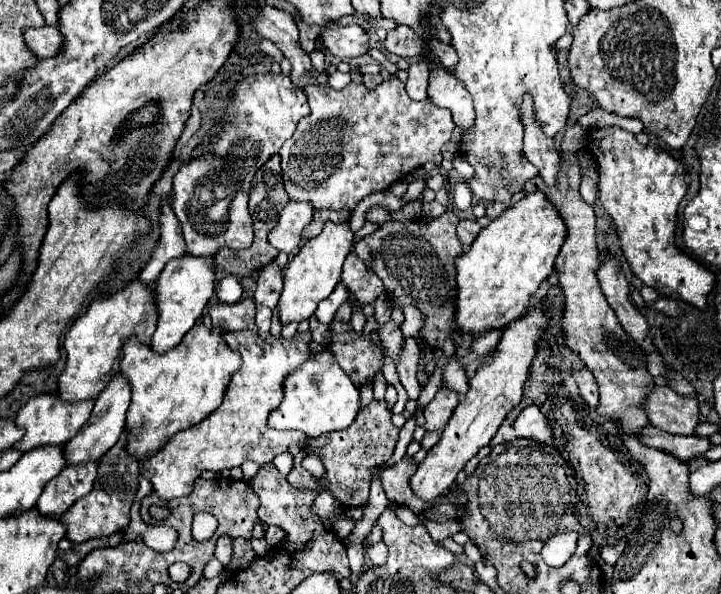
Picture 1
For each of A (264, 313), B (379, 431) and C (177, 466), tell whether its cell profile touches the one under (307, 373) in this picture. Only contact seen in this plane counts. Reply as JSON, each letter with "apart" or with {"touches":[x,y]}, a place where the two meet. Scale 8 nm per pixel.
{"A":"apart","B":{"touches":[335,430]},"C":{"touches":[281,401]}}

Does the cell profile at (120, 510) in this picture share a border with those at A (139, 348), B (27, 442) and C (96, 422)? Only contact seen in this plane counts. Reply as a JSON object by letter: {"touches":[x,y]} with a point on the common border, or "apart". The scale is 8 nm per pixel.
{"A":{"touches":[127,451]},"B":"apart","C":{"touches":[113,445]}}

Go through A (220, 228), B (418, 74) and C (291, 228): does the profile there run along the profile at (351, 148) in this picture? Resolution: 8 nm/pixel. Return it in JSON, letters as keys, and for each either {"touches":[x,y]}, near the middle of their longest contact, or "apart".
{"A":{"touches":[299,121]},"B":{"touches":[427,84]},"C":{"touches":[304,201]}}

